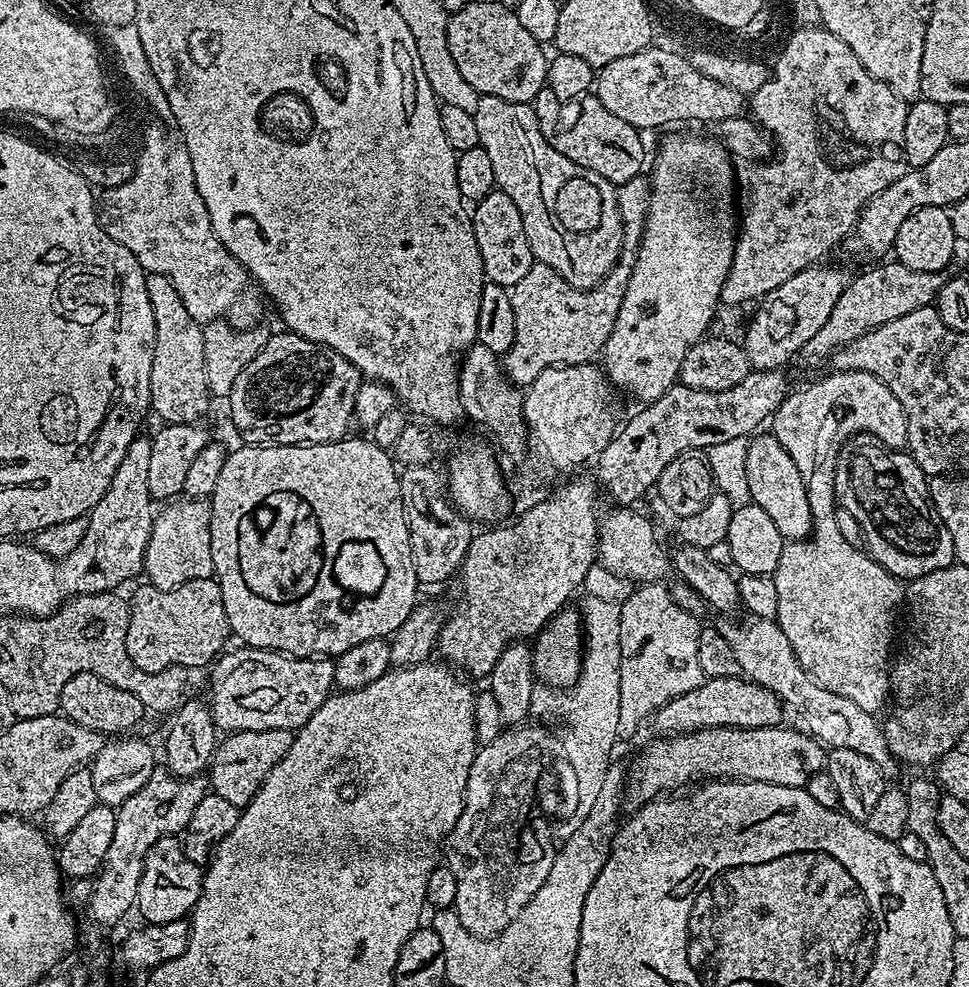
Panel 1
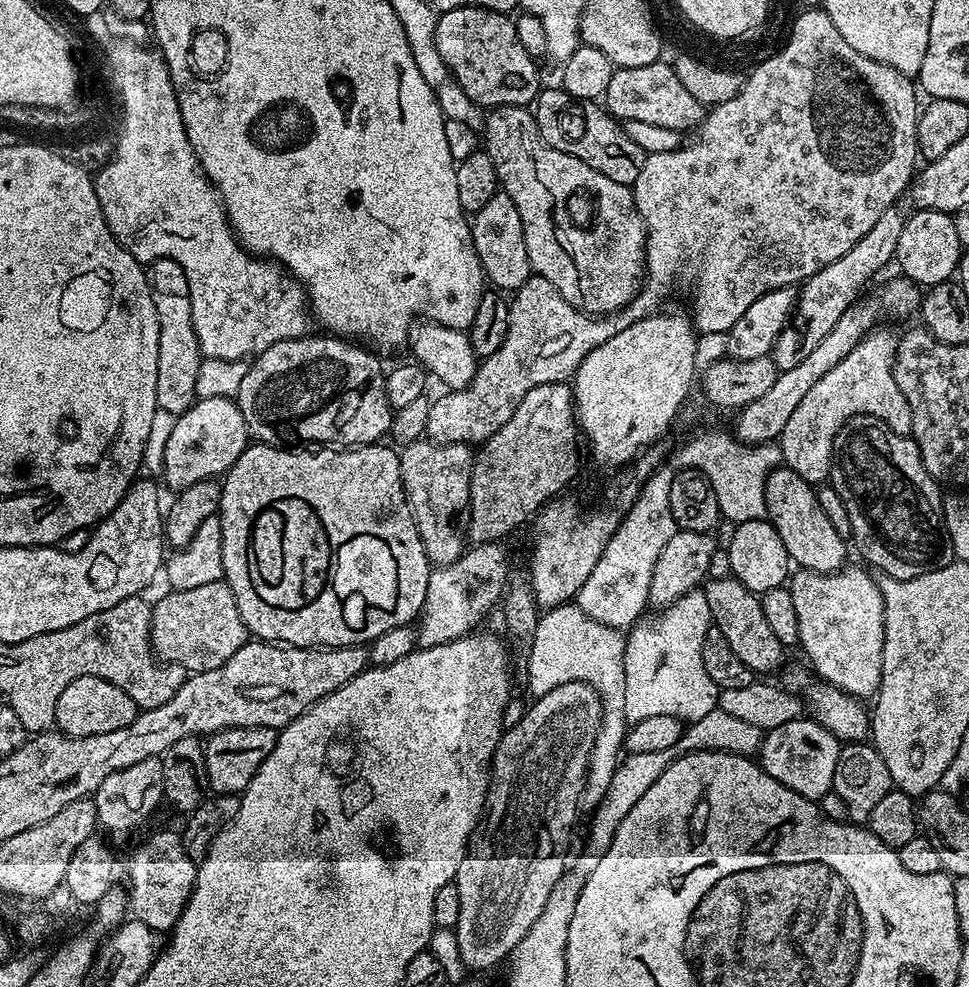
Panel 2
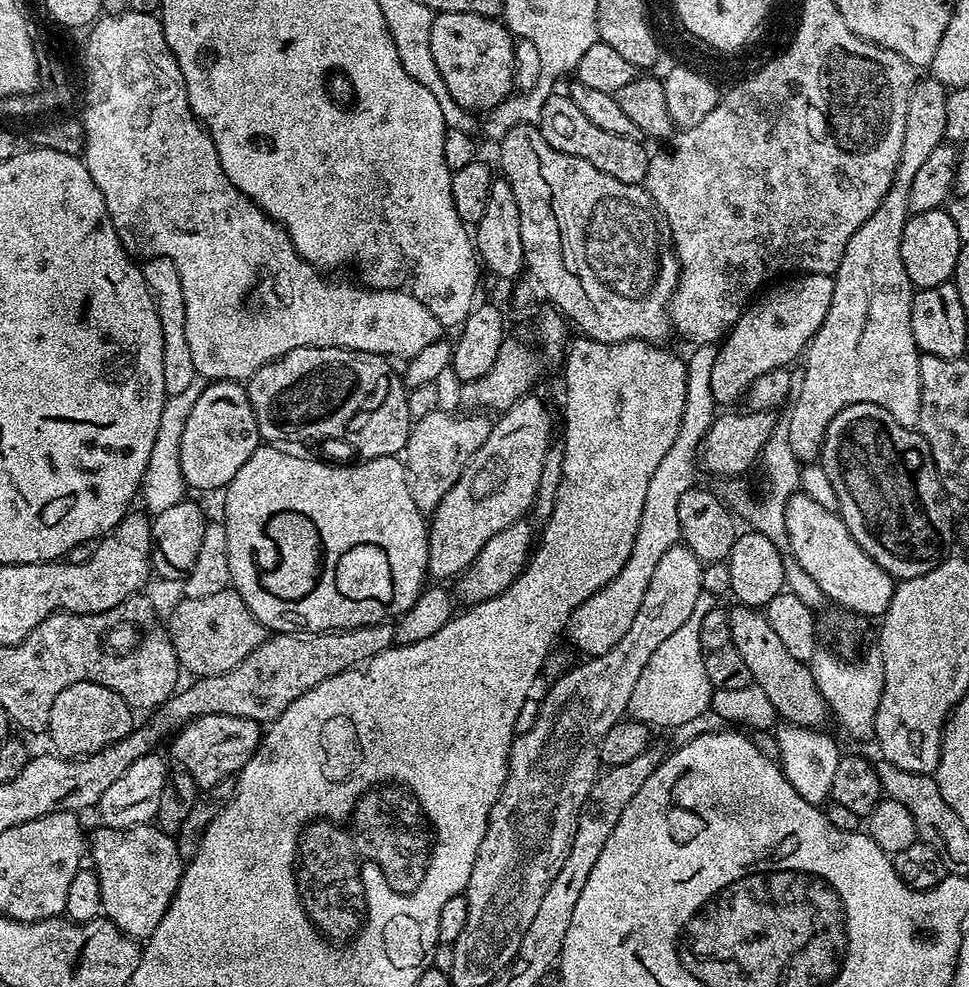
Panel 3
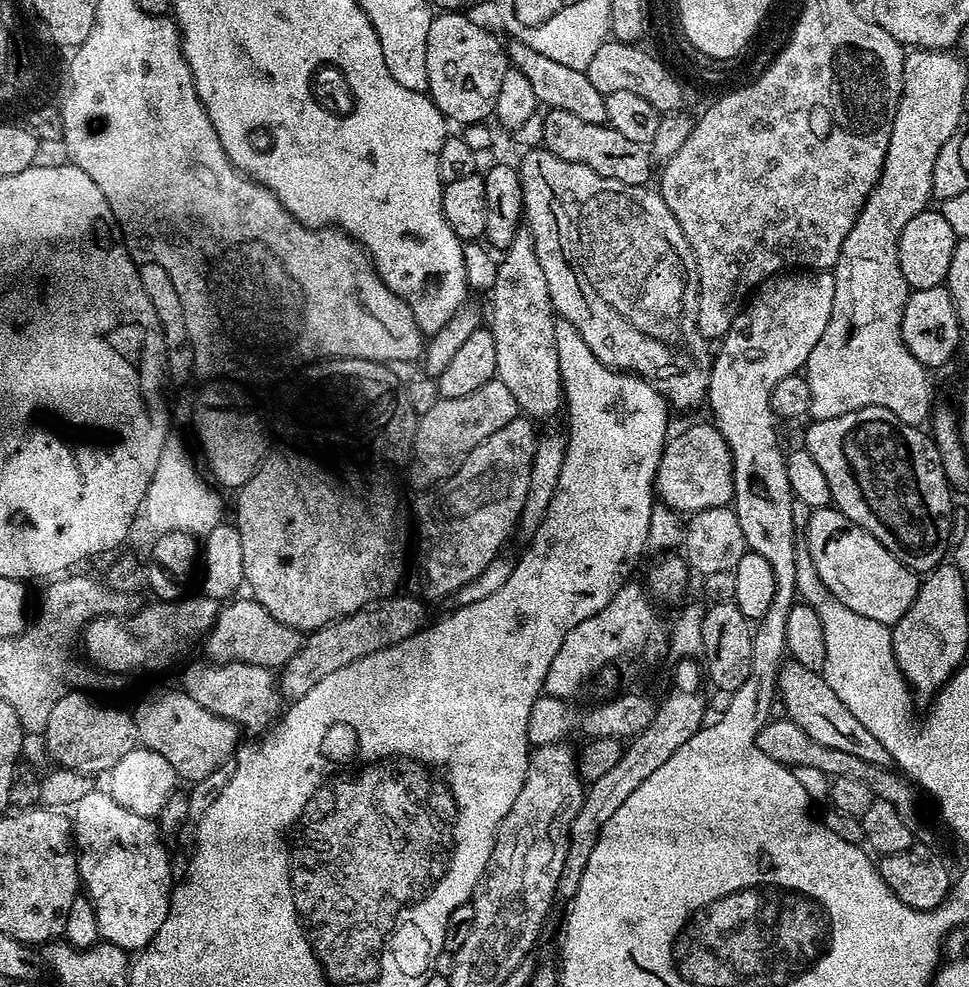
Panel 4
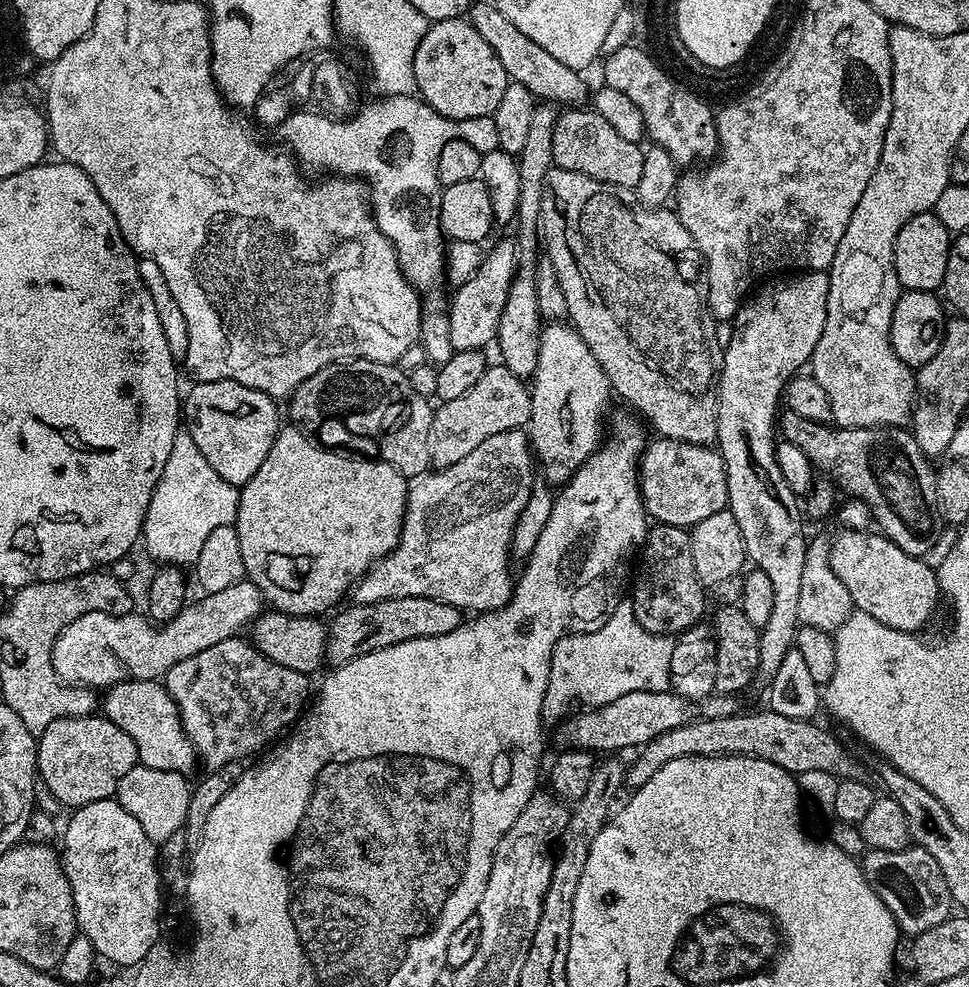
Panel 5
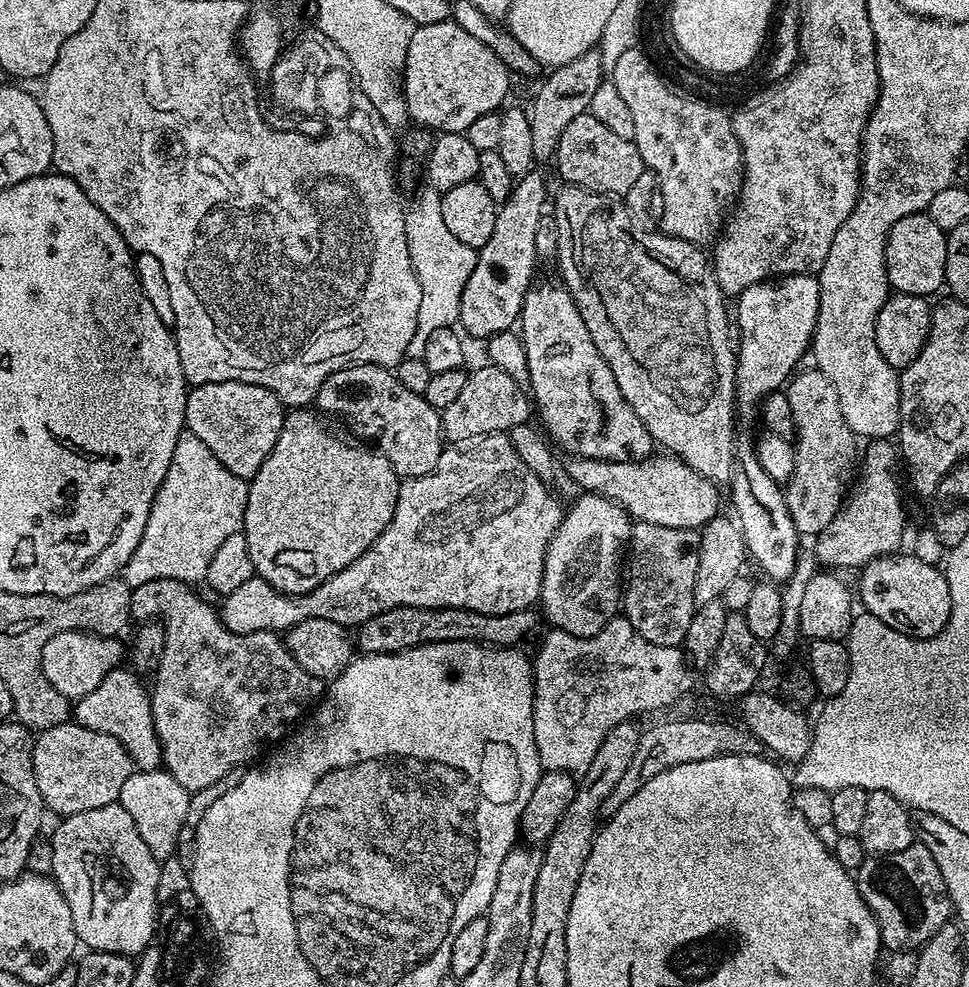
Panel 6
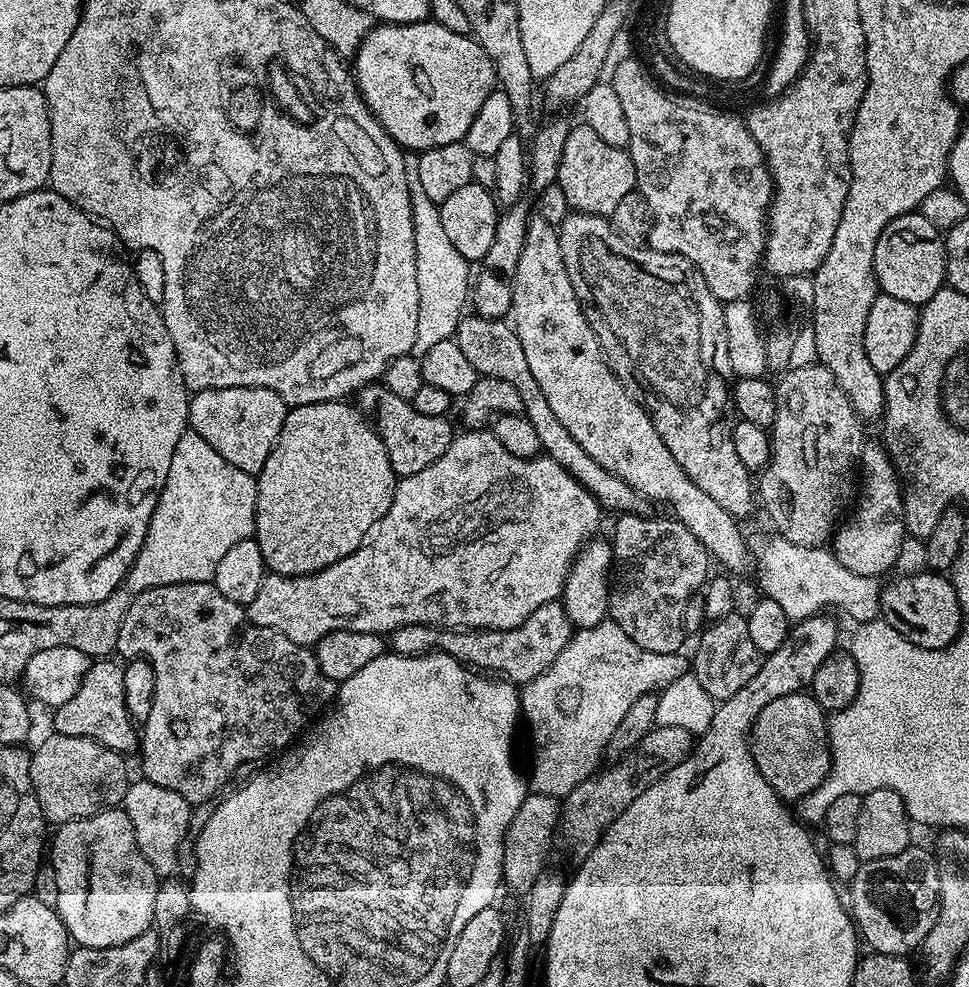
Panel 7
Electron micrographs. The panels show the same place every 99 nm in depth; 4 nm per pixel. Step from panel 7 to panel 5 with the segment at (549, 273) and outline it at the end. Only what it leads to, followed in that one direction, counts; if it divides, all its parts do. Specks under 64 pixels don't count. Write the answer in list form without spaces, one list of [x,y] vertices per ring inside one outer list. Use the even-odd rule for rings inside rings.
[[[548,322],[541,327],[540,345],[538,346],[538,366],[536,371],[530,377],[530,391],[532,394],[532,405],[530,406],[530,418],[526,425],[528,439],[530,441],[531,451],[534,453],[535,463],[544,471],[543,479],[552,486],[563,486],[567,484],[568,479],[574,475],[577,470],[583,466],[587,460],[595,454],[596,449],[602,443],[602,432],[600,436],[600,415],[604,412],[604,407],[608,404],[608,399],[613,399],[612,384],[606,378],[606,374],[602,370],[602,366],[598,366],[598,358],[594,358],[594,354],[590,354],[590,346],[586,346],[586,342],[576,332],[575,328],[564,322]]]

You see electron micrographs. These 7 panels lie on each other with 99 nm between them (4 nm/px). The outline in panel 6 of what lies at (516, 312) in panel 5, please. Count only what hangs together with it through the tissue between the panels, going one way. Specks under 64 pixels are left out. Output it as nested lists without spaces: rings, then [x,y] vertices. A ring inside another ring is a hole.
[[[596,50],[578,54],[574,62],[566,62],[560,68],[551,69],[547,74],[548,77],[545,75],[539,81],[540,89],[533,94],[532,101],[526,104],[533,142],[533,158],[536,162],[551,161],[556,155],[558,138],[562,138],[566,126],[570,126],[570,121],[578,118],[578,114],[588,111],[590,98],[594,98],[594,90],[598,90],[602,79],[602,58]]]

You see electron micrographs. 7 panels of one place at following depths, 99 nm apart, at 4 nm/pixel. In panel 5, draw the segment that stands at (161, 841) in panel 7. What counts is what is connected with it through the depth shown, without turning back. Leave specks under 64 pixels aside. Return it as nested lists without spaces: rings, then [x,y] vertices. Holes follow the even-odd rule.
[[[137,763],[136,767],[122,778],[118,786],[115,799],[134,818],[142,830],[146,830],[148,837],[154,842],[163,842],[170,838],[170,834],[181,831],[186,824],[186,810],[192,797],[192,788],[188,784],[189,777],[183,772],[171,772],[170,770],[154,770],[150,766]]]

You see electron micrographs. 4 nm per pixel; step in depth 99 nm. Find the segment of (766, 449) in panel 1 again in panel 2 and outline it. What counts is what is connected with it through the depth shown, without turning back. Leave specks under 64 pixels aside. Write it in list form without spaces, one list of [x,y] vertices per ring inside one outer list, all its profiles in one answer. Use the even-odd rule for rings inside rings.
[[[777,466],[766,478],[766,510],[767,520],[778,530],[778,538],[782,538],[782,546],[786,546],[788,559],[793,565],[810,572],[838,572],[845,567],[845,537],[830,526],[830,518],[822,514],[822,506],[818,502],[813,485],[807,484],[794,470],[786,466]]]

